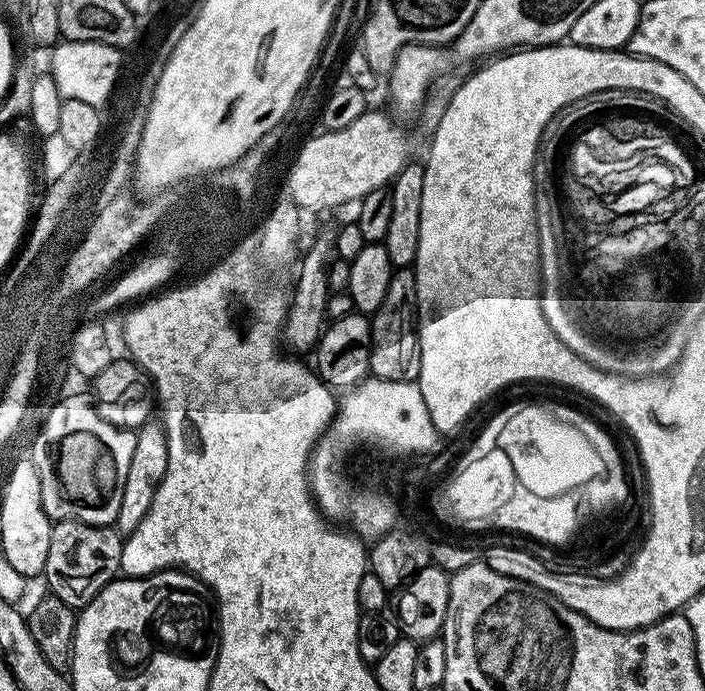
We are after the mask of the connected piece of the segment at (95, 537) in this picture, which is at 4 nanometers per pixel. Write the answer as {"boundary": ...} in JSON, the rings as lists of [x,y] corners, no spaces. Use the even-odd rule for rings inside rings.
{"boundary":[[[81,520],[55,521],[42,573],[42,580],[48,583],[47,591],[74,610],[86,607],[110,581],[121,575],[124,541],[125,537],[115,527],[106,524],[87,524]]]}

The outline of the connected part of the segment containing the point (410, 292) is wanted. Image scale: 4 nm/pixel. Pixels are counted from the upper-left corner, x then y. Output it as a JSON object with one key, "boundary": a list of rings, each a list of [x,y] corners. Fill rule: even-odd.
{"boundary":[[[412,268],[395,269],[390,278],[390,290],[382,298],[382,306],[370,320],[372,353],[370,372],[377,380],[420,379],[420,333],[416,314],[416,274]]]}

